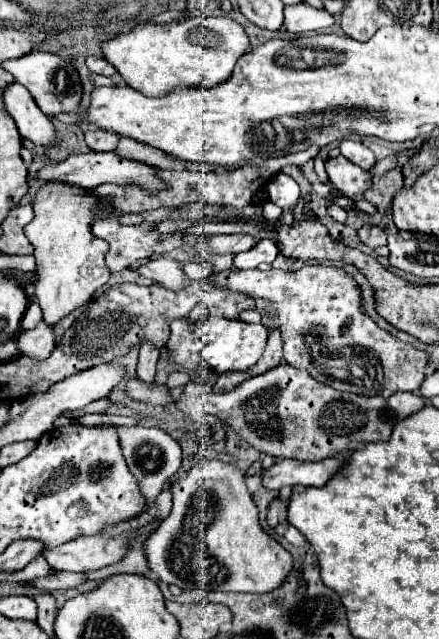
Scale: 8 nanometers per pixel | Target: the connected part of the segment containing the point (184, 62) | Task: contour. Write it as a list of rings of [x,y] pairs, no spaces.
[[[195,16],[171,24],[141,22],[125,34],[105,40],[101,50],[131,88],[145,96],[161,96],[177,84],[217,86],[225,82],[235,62],[249,50],[249,38],[243,26],[227,16]]]

